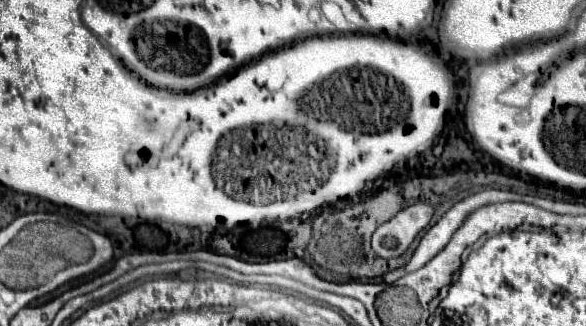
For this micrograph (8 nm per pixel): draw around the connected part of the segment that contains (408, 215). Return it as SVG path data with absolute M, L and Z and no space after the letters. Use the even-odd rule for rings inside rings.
M415 203L411 207L405 207L391 221L377 227L371 239L373 251L383 259L401 257L409 249L417 233L429 225L433 213L435 207L427 203Z

